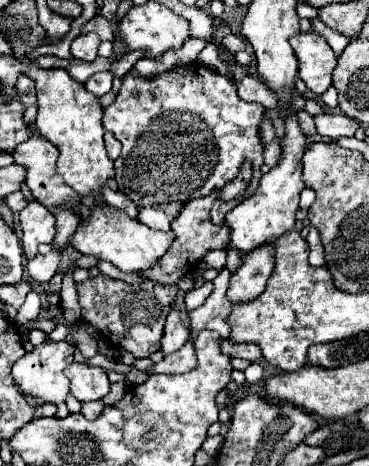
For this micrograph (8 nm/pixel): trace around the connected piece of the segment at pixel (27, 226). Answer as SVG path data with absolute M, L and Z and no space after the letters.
M23 182L21 192L27 197L27 207L21 209L19 221L21 221L21 231L23 231L23 251L27 259L33 259L37 253L37 247L41 243L51 243L55 237L55 215L43 207L35 197L31 195L27 185Z

